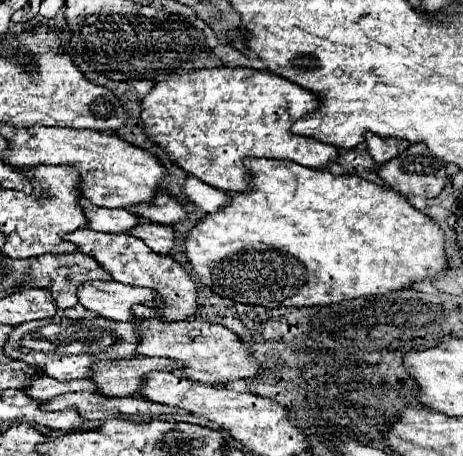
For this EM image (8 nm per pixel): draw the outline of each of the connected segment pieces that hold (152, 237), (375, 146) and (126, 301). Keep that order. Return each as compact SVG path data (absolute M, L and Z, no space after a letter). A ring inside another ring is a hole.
M141 222L139 226L131 228L127 234L135 236L135 238L141 238L157 254L169 254L171 248L175 246L175 232L173 232L171 226Z
M371 132L365 134L365 144L367 144L367 152L371 154L371 158L377 162L377 164L383 164L387 162L391 156L397 156L401 154L403 150L409 148L409 142L403 142L403 140L393 140L393 138L379 138Z
M87 280L77 288L77 296L79 296L79 304L91 310L93 314L119 322L133 320L131 308L135 304L155 302L153 290L143 290L113 280L111 282Z

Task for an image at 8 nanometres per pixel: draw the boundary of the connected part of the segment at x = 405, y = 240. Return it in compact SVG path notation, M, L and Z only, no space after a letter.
M245 158L243 160L251 184L245 192L235 192L227 206L223 206L221 210L207 214L205 218L201 218L187 234L185 234L185 254L189 264L193 266L197 280L207 286L213 294L221 296L221 298L229 298L233 302L239 304L251 304L251 306L265 306L265 308L279 308L279 306L293 306L293 308L301 308L301 306L327 306L331 302L341 302L341 300L351 300L351 298L359 298L359 296L377 296L377 294L387 294L391 290L403 290L403 288L411 288L411 284L415 280L423 280L423 278L435 278L439 276L445 268L447 268L447 258L443 254L443 230L423 212L415 210L405 196L401 196L399 192L381 188L373 182L367 182L359 176L353 174L343 174L343 176L335 176L327 170L315 170L315 168L305 168L299 166L295 162L287 162L287 160L267 160L267 158Z

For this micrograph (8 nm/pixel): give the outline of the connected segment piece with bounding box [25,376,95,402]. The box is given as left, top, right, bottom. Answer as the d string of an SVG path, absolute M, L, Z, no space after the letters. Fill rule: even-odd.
M39 376L35 378L27 388L27 396L31 396L37 402L47 402L59 394L73 392L73 390L95 390L95 384L91 380L71 380L71 382L55 382L53 378Z

